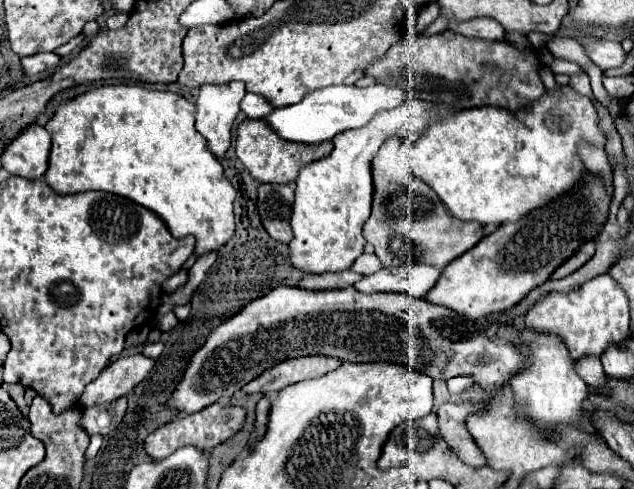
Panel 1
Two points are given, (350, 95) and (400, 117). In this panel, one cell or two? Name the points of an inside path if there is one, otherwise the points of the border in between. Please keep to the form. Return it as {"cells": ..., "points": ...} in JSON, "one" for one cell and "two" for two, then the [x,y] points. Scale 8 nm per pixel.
{"cells":"two","points":[[332,140],[336,135],[345,133],[347,130],[359,129],[370,124],[378,113],[394,110],[406,103],[407,100]]}

